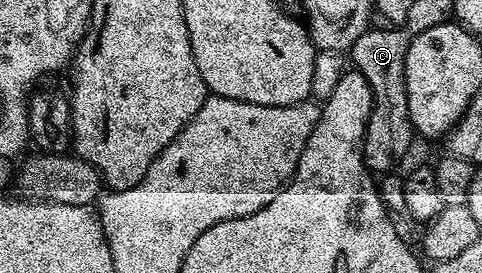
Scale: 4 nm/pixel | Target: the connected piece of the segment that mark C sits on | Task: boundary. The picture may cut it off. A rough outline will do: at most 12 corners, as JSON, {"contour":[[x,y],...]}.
{"contour":[[369,27],[350,56],[372,89],[364,162],[384,175],[412,149],[400,27]]}

